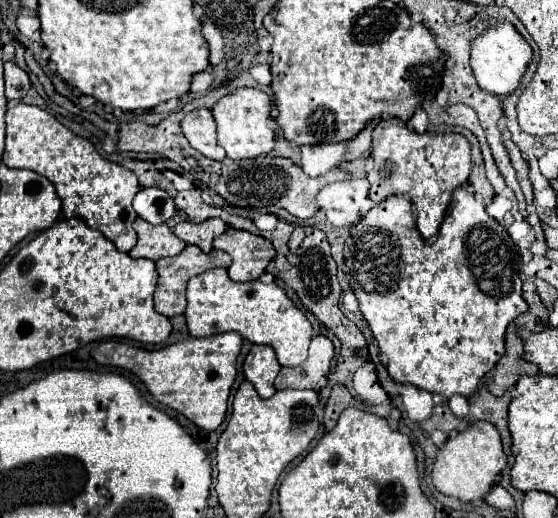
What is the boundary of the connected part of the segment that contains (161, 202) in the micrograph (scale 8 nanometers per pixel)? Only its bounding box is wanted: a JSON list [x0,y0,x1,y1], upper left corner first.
[133,187,175,225]

